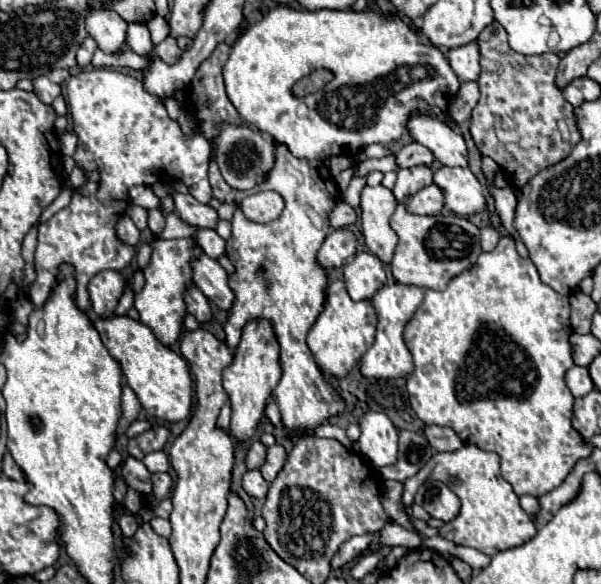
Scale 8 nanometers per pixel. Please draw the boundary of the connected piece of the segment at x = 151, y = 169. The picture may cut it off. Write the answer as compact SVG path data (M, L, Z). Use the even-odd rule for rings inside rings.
M89 69L73 75L67 83L67 107L79 139L73 159L85 169L87 183L75 189L65 209L39 225L39 249L35 251L37 278L29 299L35 308L42 308L61 281L61 265L67 263L73 267L77 283L75 303L81 311L89 313L89 279L105 269L123 271L135 255L135 247L123 245L115 237L115 225L129 205L127 189L131 185L153 185L161 179L183 179L199 203L209 203L213 197L207 181L211 145L201 133L195 137L183 135L177 121L169 119L165 105L151 93L145 93L141 81L119 71Z

